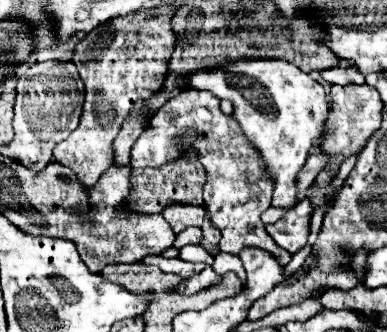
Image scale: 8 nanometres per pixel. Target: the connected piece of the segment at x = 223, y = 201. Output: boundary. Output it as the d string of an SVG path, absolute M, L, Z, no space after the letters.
M184 90L172 100L168 100L152 116L150 130L146 130L134 142L130 152L130 166L160 168L164 164L170 164L172 160L180 160L180 156L184 156L184 150L176 148L174 138L182 136L188 128L196 130L204 138L204 142L192 142L190 146L194 148L196 156L200 156L200 164L204 166L208 176L208 182L204 186L204 202L206 210L210 212L212 224L222 232L220 250L240 254L240 250L250 246L264 248L264 252L272 252L272 256L276 256L276 260L286 266L292 260L292 254L274 244L260 220L260 214L270 208L272 176L268 176L260 154L256 152L256 148L252 148L252 142L244 136L244 132L242 142L238 142L240 126L236 124L236 118L222 114L220 100L216 100L216 96L210 96L210 92Z

